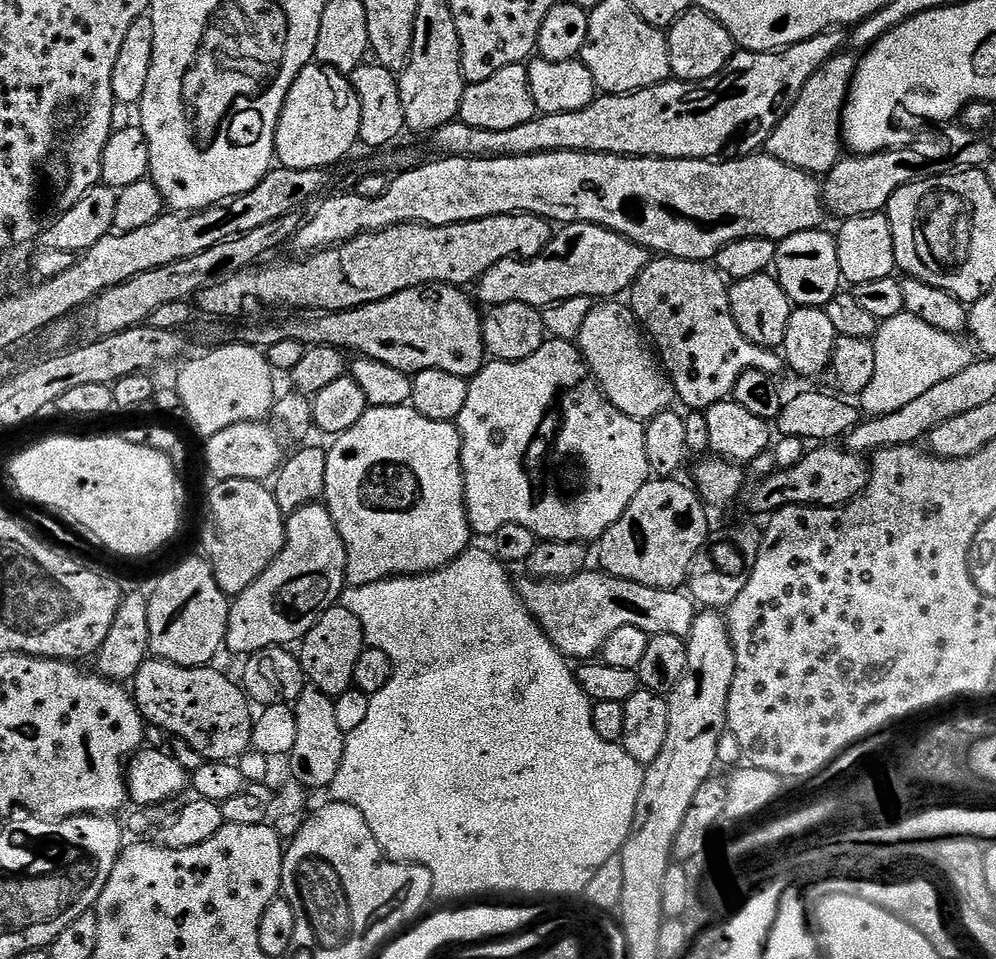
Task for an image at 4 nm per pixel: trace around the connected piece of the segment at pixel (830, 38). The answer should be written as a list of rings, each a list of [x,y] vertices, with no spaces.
[[[829,30],[818,34],[814,38],[810,38],[806,42],[798,42],[789,48],[781,48],[779,52],[746,52],[737,51],[727,70],[714,74],[714,78],[706,78],[705,80],[678,80],[669,78],[663,84],[655,84],[649,88],[643,88],[637,92],[629,92],[627,94],[600,94],[597,95],[594,102],[590,102],[590,106],[582,106],[582,110],[570,110],[570,114],[550,114],[549,116],[540,114],[536,119],[526,122],[522,126],[514,126],[510,130],[474,130],[470,126],[459,122],[453,122],[442,126],[437,132],[431,133],[430,140],[437,148],[437,153],[444,156],[525,156],[526,154],[534,154],[535,152],[605,152],[611,156],[659,156],[662,160],[714,160],[723,158],[726,160],[735,160],[741,156],[751,156],[759,153],[761,149],[767,145],[770,134],[778,126],[778,122],[788,113],[790,106],[794,106],[794,102],[798,102],[798,98],[802,94],[802,90],[806,86],[806,82],[810,82],[810,78],[815,74],[824,63],[837,55],[845,47],[846,36],[843,31]]]

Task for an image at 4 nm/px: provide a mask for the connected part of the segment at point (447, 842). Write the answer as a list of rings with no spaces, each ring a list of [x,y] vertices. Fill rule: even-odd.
[[[469,547],[467,552],[462,553],[457,560],[450,562],[445,568],[440,568],[436,572],[425,572],[423,576],[393,576],[390,580],[370,582],[366,586],[345,587],[342,593],[342,606],[346,610],[350,610],[350,614],[354,614],[354,618],[358,618],[358,622],[362,626],[365,645],[369,648],[382,650],[382,654],[386,654],[386,658],[390,658],[392,677],[390,682],[386,682],[386,686],[382,686],[382,690],[378,690],[378,694],[371,696],[370,710],[366,713],[366,719],[358,725],[358,730],[347,733],[344,753],[342,754],[342,766],[338,766],[338,774],[334,774],[334,782],[330,785],[331,799],[337,804],[354,806],[354,810],[361,812],[362,818],[366,818],[366,822],[370,825],[370,831],[374,834],[374,838],[378,838],[378,846],[388,859],[396,861],[397,864],[428,865],[428,868],[435,872],[435,881],[432,884],[434,886],[433,894],[437,901],[451,900],[451,902],[456,902],[461,893],[474,892],[476,889],[483,888],[544,889],[544,891],[550,892],[567,892],[577,888],[586,888],[600,866],[605,865],[610,858],[619,856],[620,847],[624,845],[630,834],[634,822],[634,810],[638,806],[638,794],[642,794],[642,786],[644,785],[645,765],[638,763],[634,758],[630,758],[630,754],[626,754],[623,744],[611,744],[605,742],[603,738],[598,738],[598,730],[594,730],[594,718],[592,717],[594,701],[585,694],[582,686],[578,686],[578,678],[568,657],[563,656],[556,649],[554,642],[550,642],[550,638],[546,638],[546,634],[540,629],[539,622],[528,613],[524,603],[520,601],[517,585],[514,580],[512,584],[511,578],[508,577],[509,569],[501,564],[491,551],[484,549],[483,552],[482,549],[476,547]]]

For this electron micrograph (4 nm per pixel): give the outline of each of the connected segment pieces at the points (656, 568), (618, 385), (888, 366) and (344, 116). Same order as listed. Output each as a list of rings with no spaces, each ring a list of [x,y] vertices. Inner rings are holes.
[[[652,478],[634,494],[634,502],[626,506],[626,514],[622,514],[598,542],[599,567],[603,571],[655,588],[679,589],[687,581],[698,550],[710,539],[709,509],[689,485],[688,489],[678,481],[676,478]]]
[[[620,302],[597,303],[590,314],[586,314],[586,322],[582,322],[578,337],[580,355],[604,397],[628,417],[646,422],[673,407],[677,399],[676,389],[672,387],[657,353],[642,335],[640,322],[631,307],[627,303],[616,303]]]
[[[907,310],[889,320],[879,321],[872,340],[874,378],[870,386],[866,386],[866,390],[860,393],[859,407],[869,417],[894,414],[894,410],[902,410],[902,406],[915,402],[921,394],[926,394],[926,390],[938,386],[938,382],[946,382],[946,378],[962,374],[962,370],[966,370],[966,366],[972,363],[974,352],[960,339],[959,335],[951,332],[934,330],[930,322],[922,322],[922,318]]]
[[[310,63],[303,68],[298,74],[298,78],[294,78],[294,82],[290,86],[290,90],[286,94],[286,102],[282,106],[282,114],[278,118],[278,126],[276,127],[276,160],[279,167],[289,168],[290,170],[328,170],[333,166],[339,165],[344,159],[343,156],[351,150],[352,147],[357,147],[360,138],[360,103],[358,102],[358,94],[354,94],[352,89],[351,79],[345,73],[326,68],[323,64]]]

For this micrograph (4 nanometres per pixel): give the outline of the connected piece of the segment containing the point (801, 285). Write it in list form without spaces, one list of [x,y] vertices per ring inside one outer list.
[[[815,228],[802,234],[790,234],[790,238],[776,245],[774,275],[782,290],[793,305],[802,308],[823,308],[841,291],[842,277],[838,266],[838,246],[836,237],[830,231]]]

